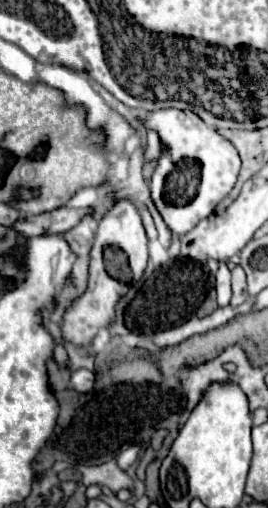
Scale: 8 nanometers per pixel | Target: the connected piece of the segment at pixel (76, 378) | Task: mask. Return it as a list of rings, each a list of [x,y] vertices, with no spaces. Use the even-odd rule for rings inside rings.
[[[78,369],[72,373],[70,377],[70,385],[78,391],[78,393],[88,393],[90,389],[94,389],[94,373],[88,369]]]

